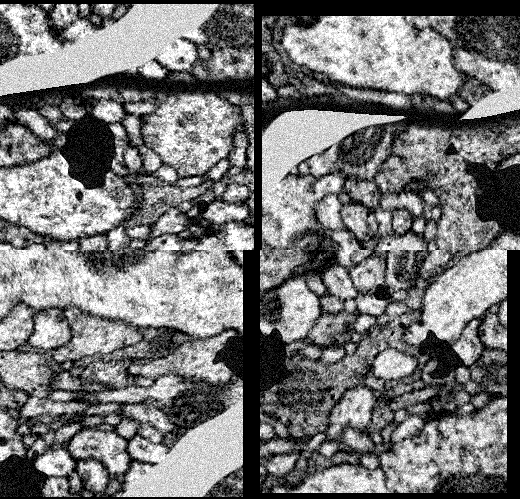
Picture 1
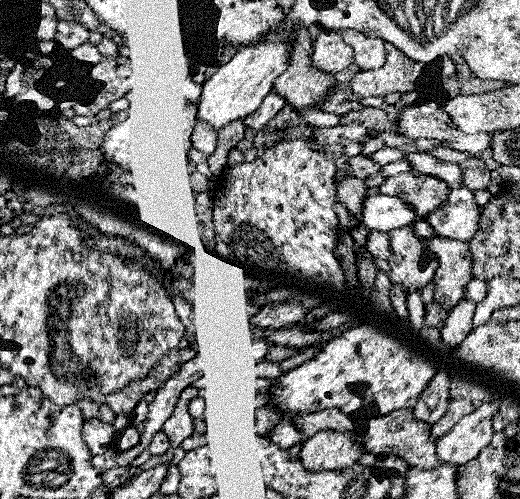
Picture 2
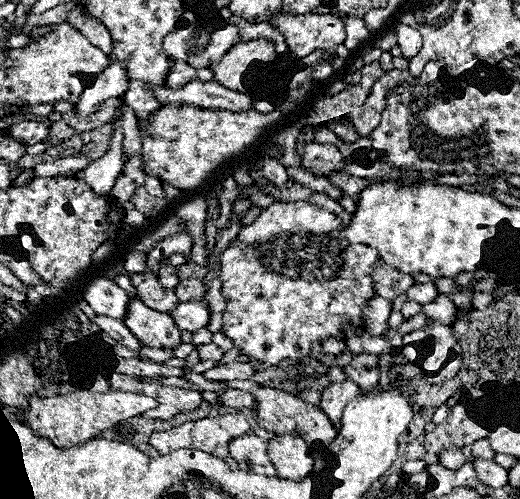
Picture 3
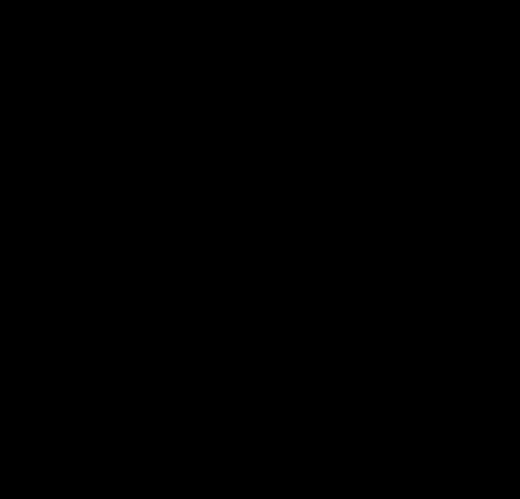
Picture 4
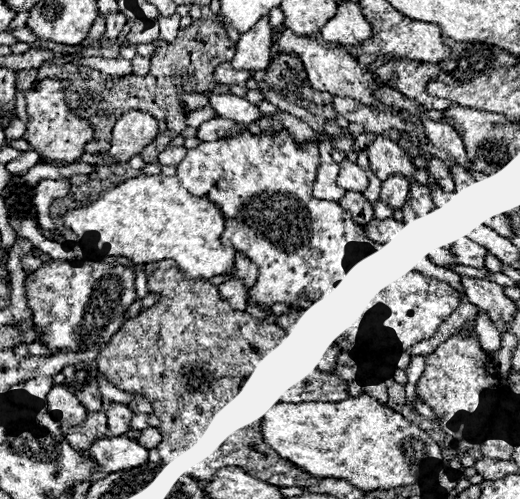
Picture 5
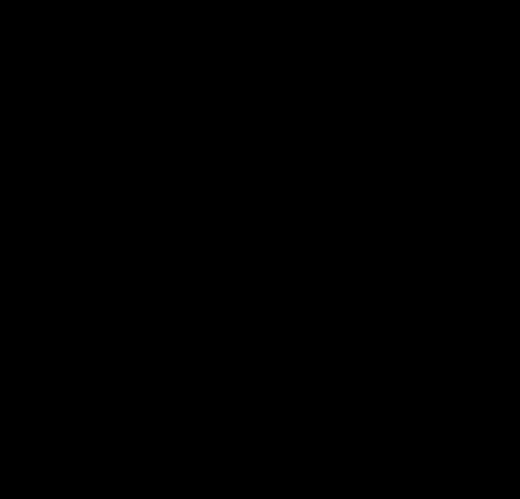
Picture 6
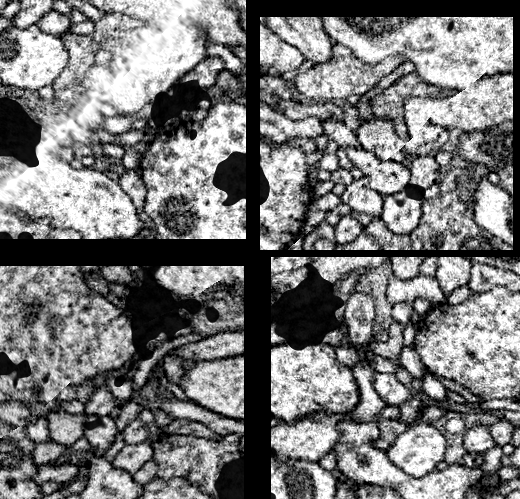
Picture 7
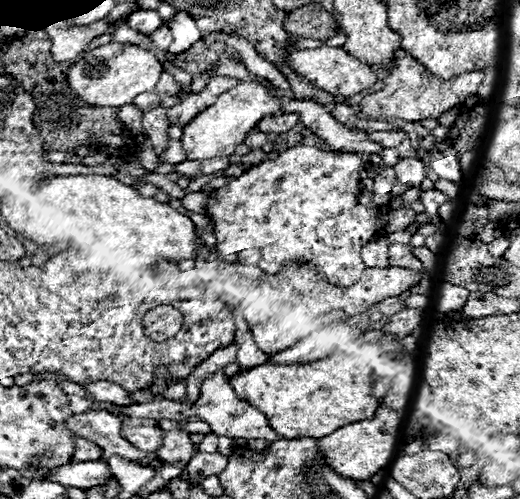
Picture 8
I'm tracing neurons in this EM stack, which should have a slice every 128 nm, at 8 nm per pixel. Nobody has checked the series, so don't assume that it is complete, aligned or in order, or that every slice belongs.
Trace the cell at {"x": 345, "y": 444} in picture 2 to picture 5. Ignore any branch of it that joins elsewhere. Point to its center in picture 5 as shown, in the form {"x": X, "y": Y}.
{"x": 233, "y": 489}

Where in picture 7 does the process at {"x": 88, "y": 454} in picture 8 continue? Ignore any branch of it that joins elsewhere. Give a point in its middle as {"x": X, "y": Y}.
{"x": 45, "y": 455}

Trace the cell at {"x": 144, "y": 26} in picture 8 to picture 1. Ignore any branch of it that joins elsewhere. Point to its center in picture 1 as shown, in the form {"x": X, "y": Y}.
{"x": 330, "y": 304}

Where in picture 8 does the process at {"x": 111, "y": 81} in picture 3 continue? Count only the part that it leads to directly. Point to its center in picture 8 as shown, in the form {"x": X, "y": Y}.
{"x": 430, "y": 477}

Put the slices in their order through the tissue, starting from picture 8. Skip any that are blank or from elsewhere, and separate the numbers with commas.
8, 7, 2, 3, 1, 5

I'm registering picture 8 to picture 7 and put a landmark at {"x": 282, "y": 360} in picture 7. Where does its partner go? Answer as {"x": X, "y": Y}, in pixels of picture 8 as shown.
{"x": 321, "y": 381}

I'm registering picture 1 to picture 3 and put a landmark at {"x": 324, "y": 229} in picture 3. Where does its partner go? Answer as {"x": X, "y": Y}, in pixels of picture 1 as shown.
{"x": 464, "y": 54}

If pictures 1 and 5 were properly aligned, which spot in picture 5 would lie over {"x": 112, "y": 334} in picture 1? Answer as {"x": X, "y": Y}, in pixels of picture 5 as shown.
{"x": 415, "y": 38}

